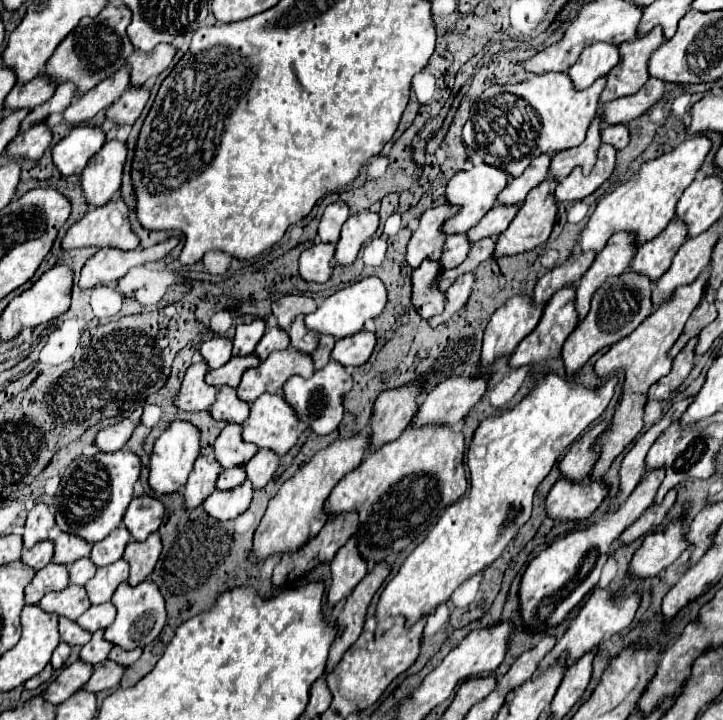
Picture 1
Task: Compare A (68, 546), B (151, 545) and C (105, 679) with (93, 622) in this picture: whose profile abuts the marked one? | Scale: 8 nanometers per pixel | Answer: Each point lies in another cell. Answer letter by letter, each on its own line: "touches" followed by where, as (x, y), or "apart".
A: apart
B: apart
C: apart

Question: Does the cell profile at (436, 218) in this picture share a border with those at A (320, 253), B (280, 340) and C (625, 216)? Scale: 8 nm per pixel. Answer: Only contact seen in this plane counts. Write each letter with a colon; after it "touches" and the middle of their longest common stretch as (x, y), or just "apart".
A: apart
B: apart
C: apart

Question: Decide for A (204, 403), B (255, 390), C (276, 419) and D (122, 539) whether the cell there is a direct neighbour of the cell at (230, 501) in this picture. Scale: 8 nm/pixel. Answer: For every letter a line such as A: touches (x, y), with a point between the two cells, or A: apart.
A: apart
B: apart
C: apart
D: apart

